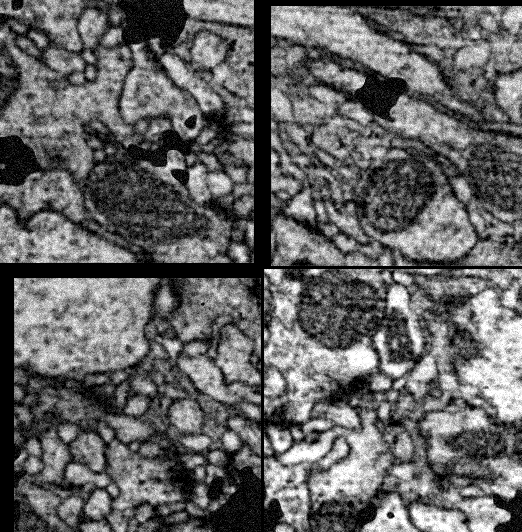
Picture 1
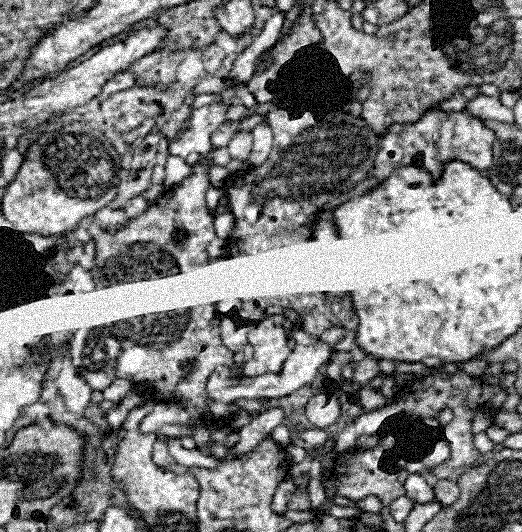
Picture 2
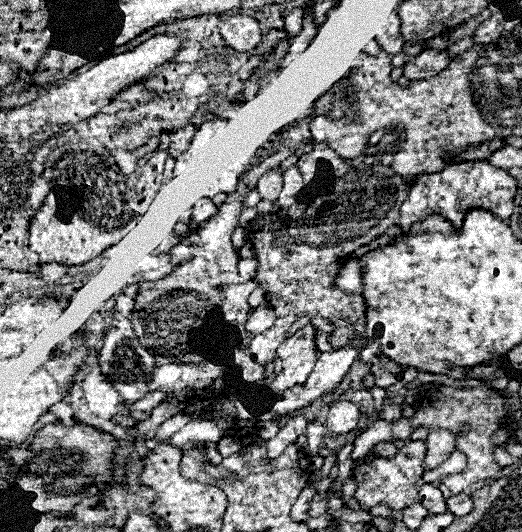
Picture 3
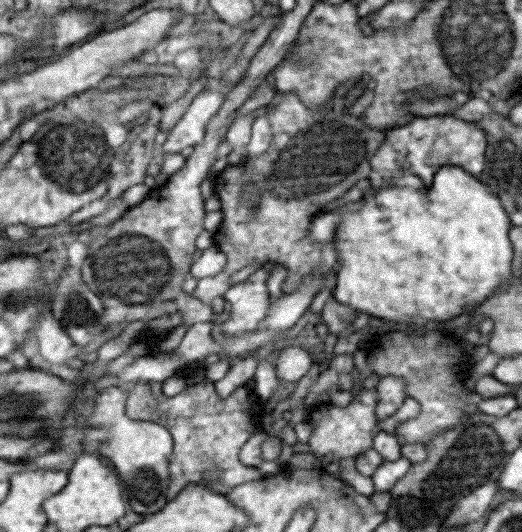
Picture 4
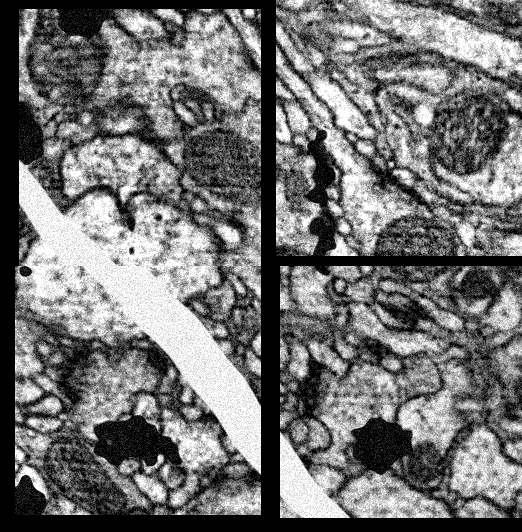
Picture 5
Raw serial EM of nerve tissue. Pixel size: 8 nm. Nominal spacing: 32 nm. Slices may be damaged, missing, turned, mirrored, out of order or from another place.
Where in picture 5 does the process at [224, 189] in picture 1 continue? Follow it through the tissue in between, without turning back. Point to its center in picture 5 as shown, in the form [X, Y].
[297, 118]

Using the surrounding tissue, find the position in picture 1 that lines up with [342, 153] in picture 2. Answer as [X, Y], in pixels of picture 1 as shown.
[116, 198]

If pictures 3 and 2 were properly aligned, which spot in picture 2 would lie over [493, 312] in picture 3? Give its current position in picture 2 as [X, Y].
[484, 304]

